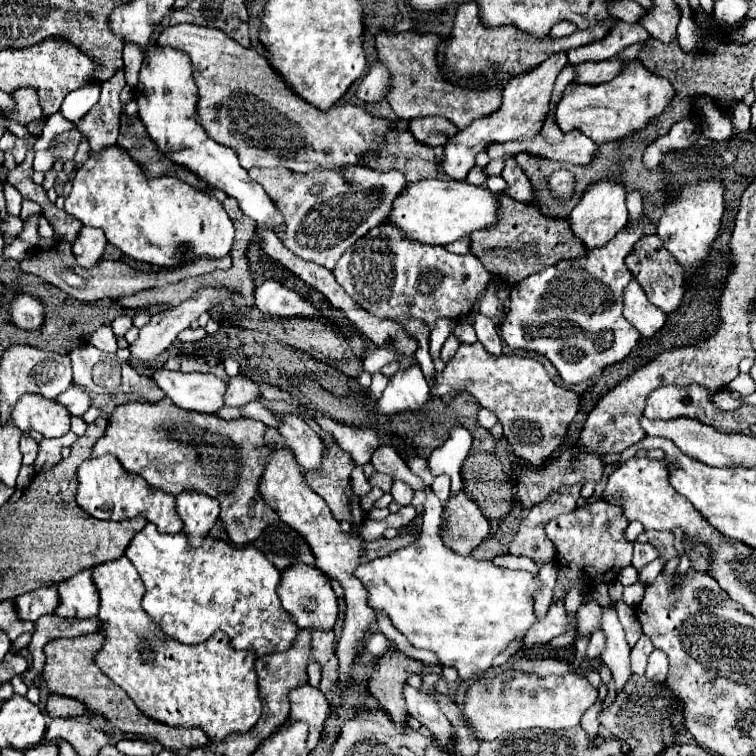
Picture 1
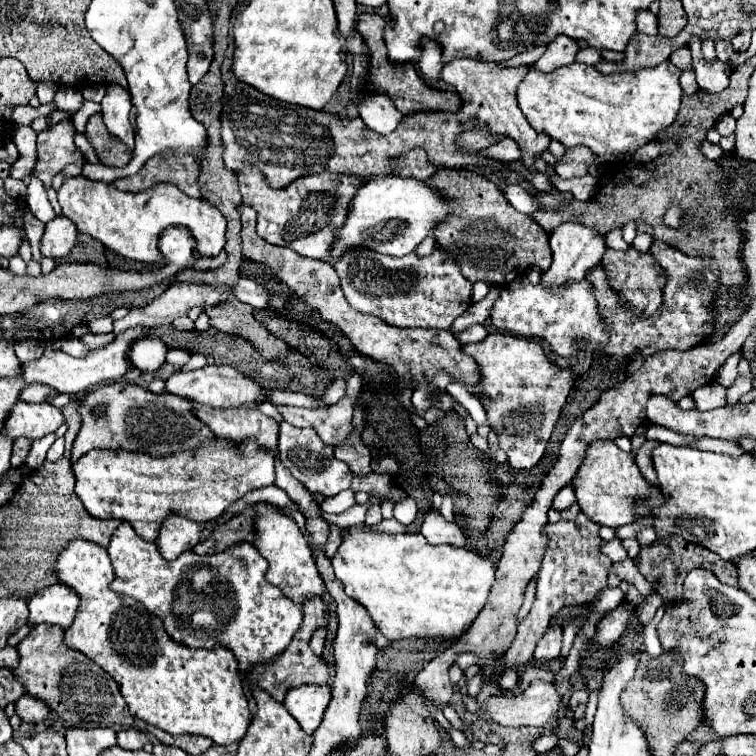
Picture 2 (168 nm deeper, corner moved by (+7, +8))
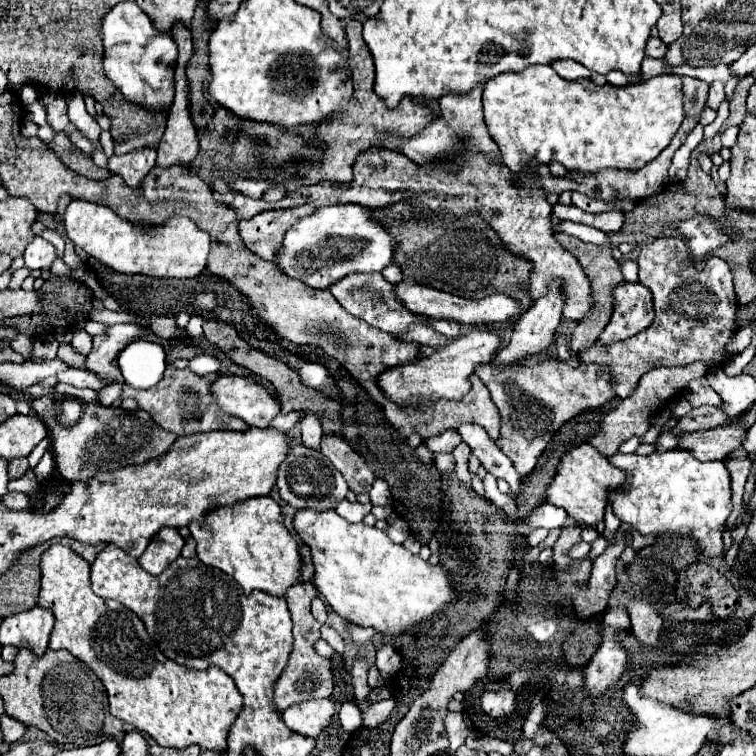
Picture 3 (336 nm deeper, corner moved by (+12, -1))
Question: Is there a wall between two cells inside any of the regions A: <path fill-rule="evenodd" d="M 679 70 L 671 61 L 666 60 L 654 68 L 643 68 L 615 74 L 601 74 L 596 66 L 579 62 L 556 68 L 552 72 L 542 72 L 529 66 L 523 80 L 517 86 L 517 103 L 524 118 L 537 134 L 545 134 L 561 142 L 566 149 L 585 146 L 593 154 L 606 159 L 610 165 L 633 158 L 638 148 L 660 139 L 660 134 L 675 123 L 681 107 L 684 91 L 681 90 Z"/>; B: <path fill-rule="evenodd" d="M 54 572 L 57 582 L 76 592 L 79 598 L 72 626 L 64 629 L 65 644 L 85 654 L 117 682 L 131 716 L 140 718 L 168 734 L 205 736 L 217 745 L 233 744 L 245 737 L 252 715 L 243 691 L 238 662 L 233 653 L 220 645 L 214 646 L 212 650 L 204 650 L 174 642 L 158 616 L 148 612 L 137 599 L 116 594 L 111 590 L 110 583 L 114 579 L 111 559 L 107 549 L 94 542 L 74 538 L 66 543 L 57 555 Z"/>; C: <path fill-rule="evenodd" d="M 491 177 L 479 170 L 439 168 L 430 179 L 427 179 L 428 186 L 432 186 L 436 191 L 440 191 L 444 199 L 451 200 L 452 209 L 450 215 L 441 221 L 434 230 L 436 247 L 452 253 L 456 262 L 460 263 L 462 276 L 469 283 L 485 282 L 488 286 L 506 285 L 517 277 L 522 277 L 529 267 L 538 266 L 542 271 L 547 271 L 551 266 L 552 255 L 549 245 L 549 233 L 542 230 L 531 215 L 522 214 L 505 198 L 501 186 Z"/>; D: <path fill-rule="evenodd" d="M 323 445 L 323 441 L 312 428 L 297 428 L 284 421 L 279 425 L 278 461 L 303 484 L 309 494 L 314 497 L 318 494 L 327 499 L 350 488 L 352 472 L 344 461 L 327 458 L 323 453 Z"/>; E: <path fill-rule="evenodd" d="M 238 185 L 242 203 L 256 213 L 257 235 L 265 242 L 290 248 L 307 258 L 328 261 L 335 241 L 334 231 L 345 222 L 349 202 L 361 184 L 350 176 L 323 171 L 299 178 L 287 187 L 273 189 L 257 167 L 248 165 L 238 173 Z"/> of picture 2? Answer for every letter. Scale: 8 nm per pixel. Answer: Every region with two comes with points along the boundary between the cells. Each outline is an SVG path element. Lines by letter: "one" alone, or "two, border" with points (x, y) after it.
A: one
B: one
C: one
D: one
E: one

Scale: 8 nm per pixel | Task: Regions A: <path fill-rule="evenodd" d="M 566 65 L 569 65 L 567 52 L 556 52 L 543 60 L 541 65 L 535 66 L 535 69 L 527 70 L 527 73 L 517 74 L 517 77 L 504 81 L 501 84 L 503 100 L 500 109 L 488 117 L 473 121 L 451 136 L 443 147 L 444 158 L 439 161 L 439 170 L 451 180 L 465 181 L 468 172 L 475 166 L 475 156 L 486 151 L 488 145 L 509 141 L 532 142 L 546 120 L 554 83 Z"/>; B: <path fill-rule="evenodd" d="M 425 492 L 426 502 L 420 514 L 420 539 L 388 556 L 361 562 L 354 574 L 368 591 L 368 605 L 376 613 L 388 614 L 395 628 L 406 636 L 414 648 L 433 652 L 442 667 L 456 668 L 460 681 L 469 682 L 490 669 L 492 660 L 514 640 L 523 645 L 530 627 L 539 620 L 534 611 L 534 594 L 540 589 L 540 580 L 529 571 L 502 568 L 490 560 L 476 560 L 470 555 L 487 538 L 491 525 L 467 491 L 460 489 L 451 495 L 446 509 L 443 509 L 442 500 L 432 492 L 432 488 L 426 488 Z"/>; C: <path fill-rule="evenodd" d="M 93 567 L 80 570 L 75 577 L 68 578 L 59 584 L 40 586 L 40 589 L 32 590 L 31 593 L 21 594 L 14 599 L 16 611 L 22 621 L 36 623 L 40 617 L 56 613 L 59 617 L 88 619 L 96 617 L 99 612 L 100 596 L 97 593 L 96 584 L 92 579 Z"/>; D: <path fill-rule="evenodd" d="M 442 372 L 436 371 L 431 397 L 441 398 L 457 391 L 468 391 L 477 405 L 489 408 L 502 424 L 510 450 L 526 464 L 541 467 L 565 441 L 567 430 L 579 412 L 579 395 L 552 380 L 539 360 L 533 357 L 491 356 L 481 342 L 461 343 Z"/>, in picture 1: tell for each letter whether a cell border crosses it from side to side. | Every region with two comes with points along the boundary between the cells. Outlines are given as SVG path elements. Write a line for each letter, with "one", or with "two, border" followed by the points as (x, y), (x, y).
A: one
B: two, border (443, 509), (438, 524), (438, 537), (456, 553), (469, 555)
C: two, border (57, 584), (58, 604), (55, 607), (55, 611)
D: one

